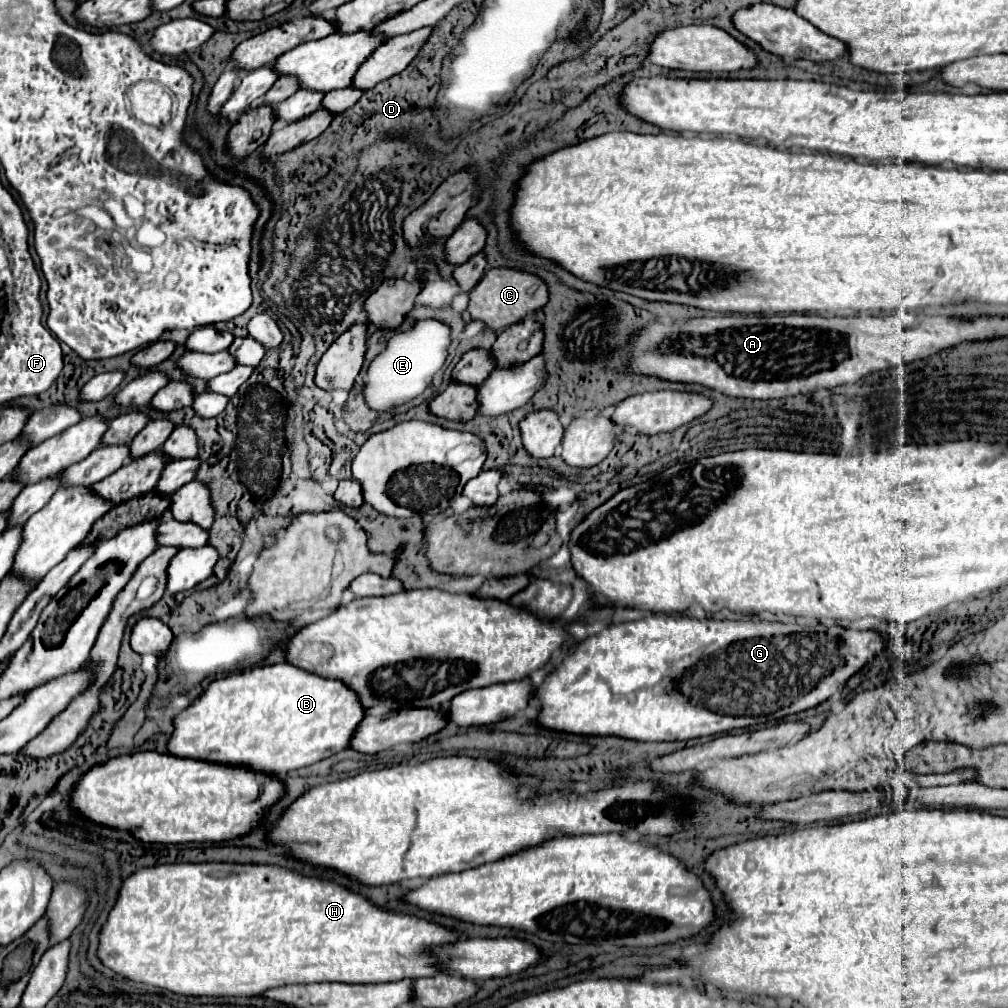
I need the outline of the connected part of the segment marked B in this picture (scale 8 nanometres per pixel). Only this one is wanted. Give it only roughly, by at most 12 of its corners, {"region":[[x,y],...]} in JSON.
{"region":[[282,662],[214,680],[180,758],[286,774],[350,748],[342,680]]}

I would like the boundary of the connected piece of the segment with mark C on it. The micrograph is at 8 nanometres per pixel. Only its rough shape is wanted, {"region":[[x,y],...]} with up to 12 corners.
{"region":[[490,268],[468,312],[498,330],[548,302],[548,284]]}

